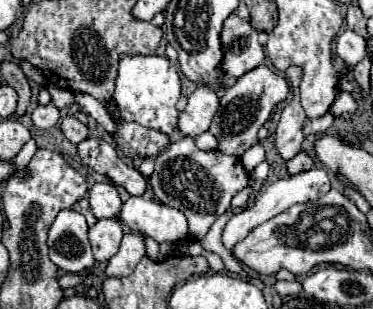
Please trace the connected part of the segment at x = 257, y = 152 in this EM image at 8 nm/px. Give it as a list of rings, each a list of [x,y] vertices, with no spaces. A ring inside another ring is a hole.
[[[260,143],[254,145],[254,147],[250,147],[250,149],[242,155],[242,167],[244,167],[244,171],[246,171],[248,177],[250,177],[250,185],[254,185],[252,171],[254,171],[254,167],[256,167],[258,163],[262,163],[262,161],[264,161],[264,149],[262,149]]]

